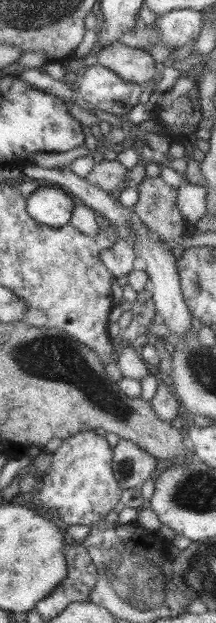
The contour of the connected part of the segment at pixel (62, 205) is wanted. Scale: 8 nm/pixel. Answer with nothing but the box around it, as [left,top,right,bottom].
[25,184,75,228]

